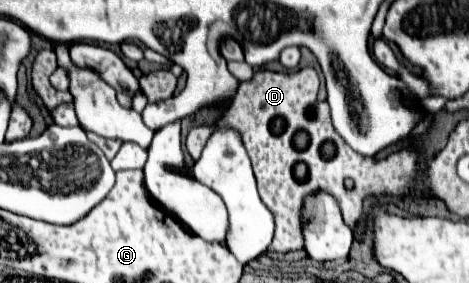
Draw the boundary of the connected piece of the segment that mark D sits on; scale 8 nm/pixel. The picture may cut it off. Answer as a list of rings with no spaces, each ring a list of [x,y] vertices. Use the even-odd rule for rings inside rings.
[[[301,68],[291,74],[257,70],[249,82],[239,84],[231,108],[217,122],[219,126],[239,130],[249,152],[259,196],[275,216],[271,252],[303,250],[301,208],[307,194],[329,190],[339,200],[349,228],[355,228],[357,220],[363,218],[365,194],[405,194],[415,184],[413,176],[419,168],[419,156],[415,152],[401,150],[385,160],[359,156],[335,132],[329,106],[317,102],[317,90],[319,76],[313,68]],[[345,178],[353,180],[351,188],[345,186]]]

